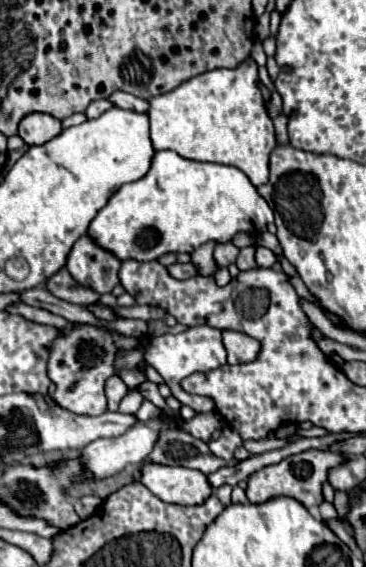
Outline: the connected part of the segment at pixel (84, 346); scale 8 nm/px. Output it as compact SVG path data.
M75 325L73 331L65 331L65 337L57 339L51 349L49 357L49 379L57 385L51 399L77 415L101 415L107 411L107 397L105 397L105 381L111 375L119 375L129 389L139 387L145 381L141 367L133 371L119 371L113 367L115 353L119 349L131 349L139 343L139 339L121 337L107 329L97 329L91 325Z

